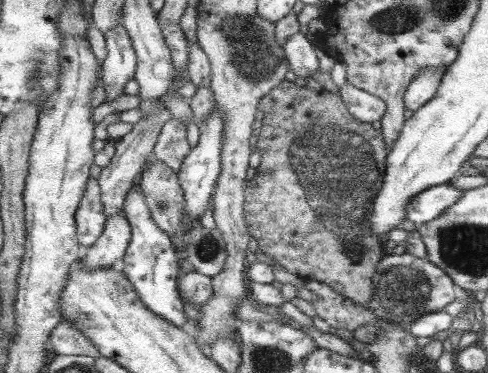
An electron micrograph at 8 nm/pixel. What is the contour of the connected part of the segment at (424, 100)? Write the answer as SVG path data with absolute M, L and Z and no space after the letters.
M427 68L419 72L404 96L404 108L416 112L431 102L442 84L445 72Z

